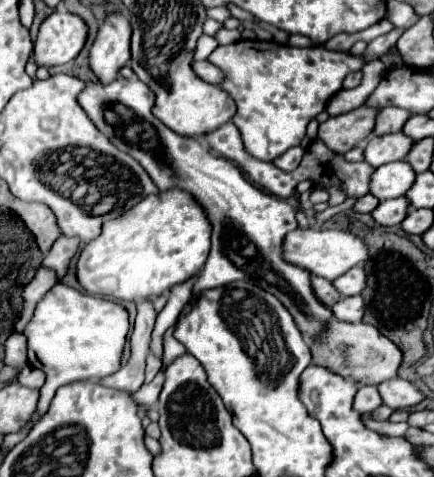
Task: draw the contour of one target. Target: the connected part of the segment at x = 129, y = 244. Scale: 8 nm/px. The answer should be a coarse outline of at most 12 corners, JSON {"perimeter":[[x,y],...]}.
{"perimeter":[[186,190],[104,222],[76,264],[138,302],[200,272],[212,224]]}

